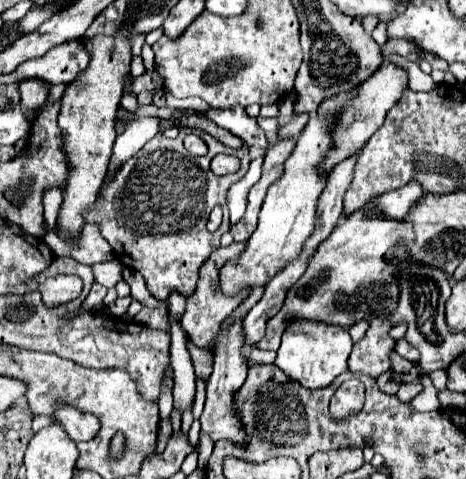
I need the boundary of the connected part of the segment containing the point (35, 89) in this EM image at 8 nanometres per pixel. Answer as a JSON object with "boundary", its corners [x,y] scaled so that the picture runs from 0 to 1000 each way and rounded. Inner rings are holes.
{"boundary":[[[67,163],[67,167],[49,167],[45,171],[45,217],[58,230],[88,230],[92,217],[105,205],[105,180],[84,167],[84,163]]]}

